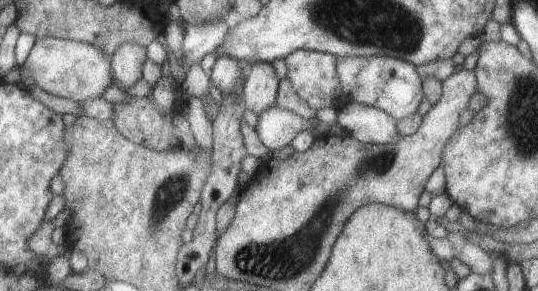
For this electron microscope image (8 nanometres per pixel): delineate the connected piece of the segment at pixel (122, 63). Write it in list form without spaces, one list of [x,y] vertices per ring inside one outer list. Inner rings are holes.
[[[124,42],[111,56],[112,76],[120,86],[130,88],[142,78],[142,66],[146,60],[145,46],[136,42]]]

